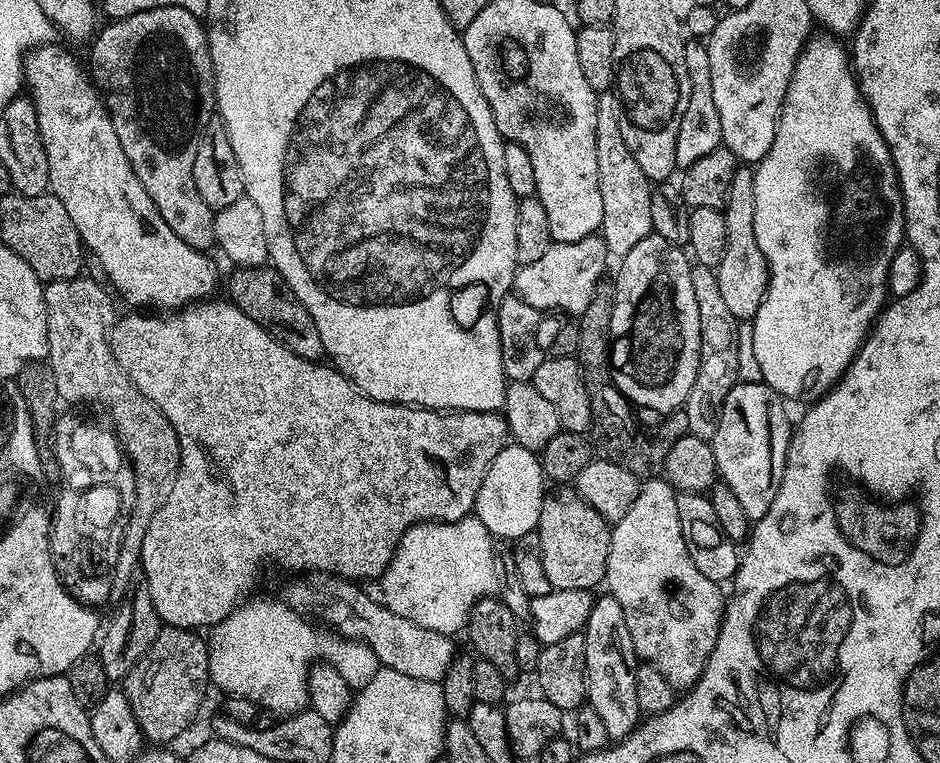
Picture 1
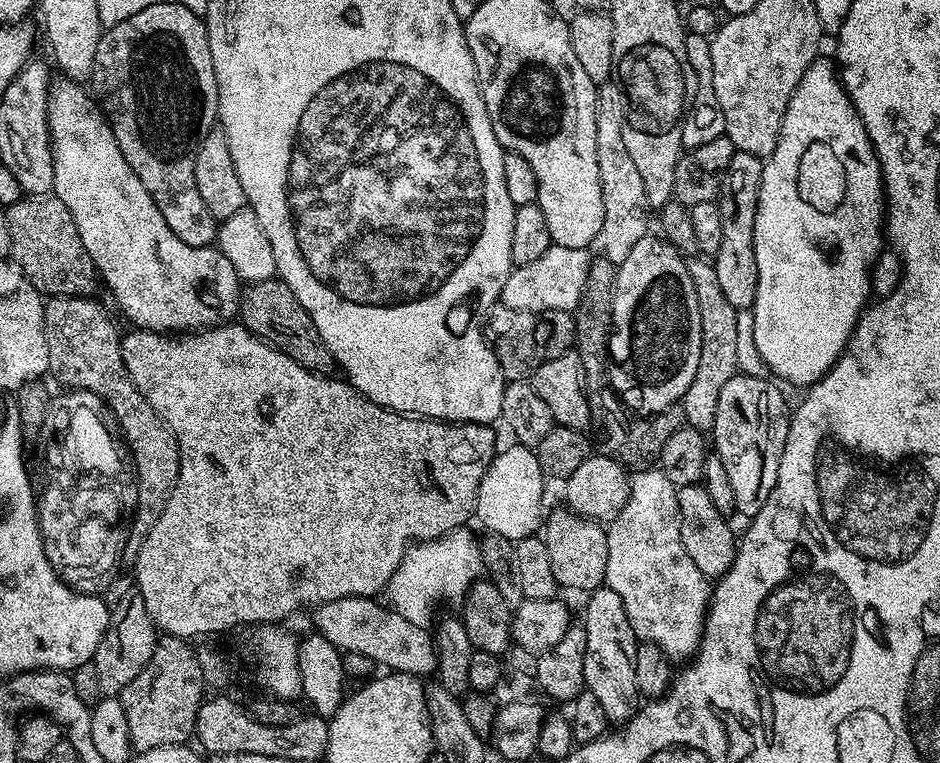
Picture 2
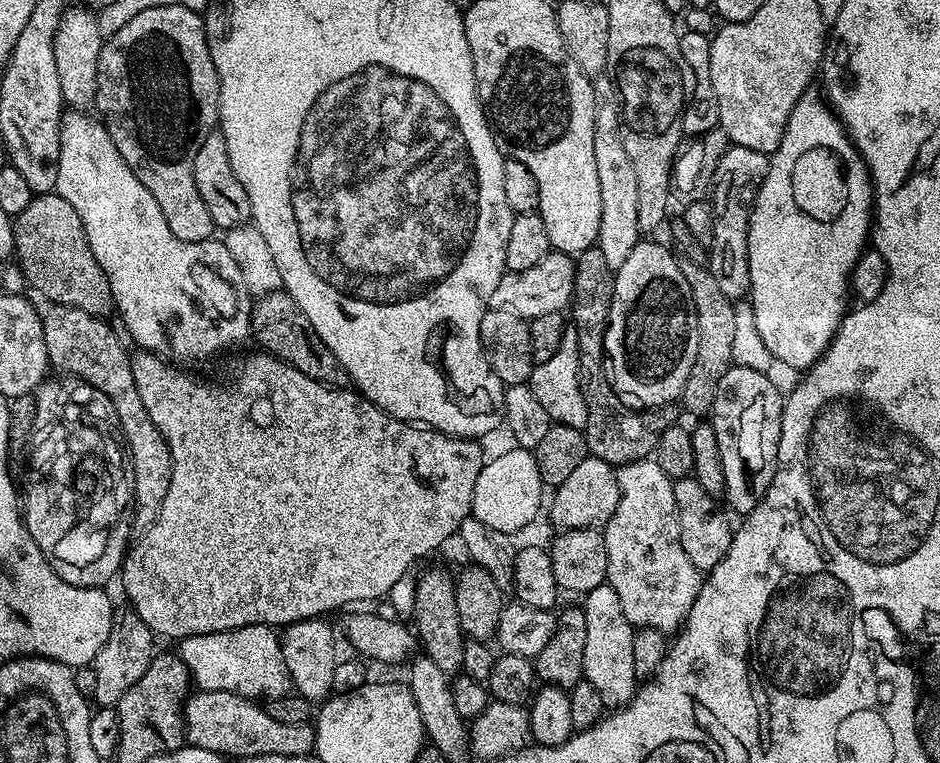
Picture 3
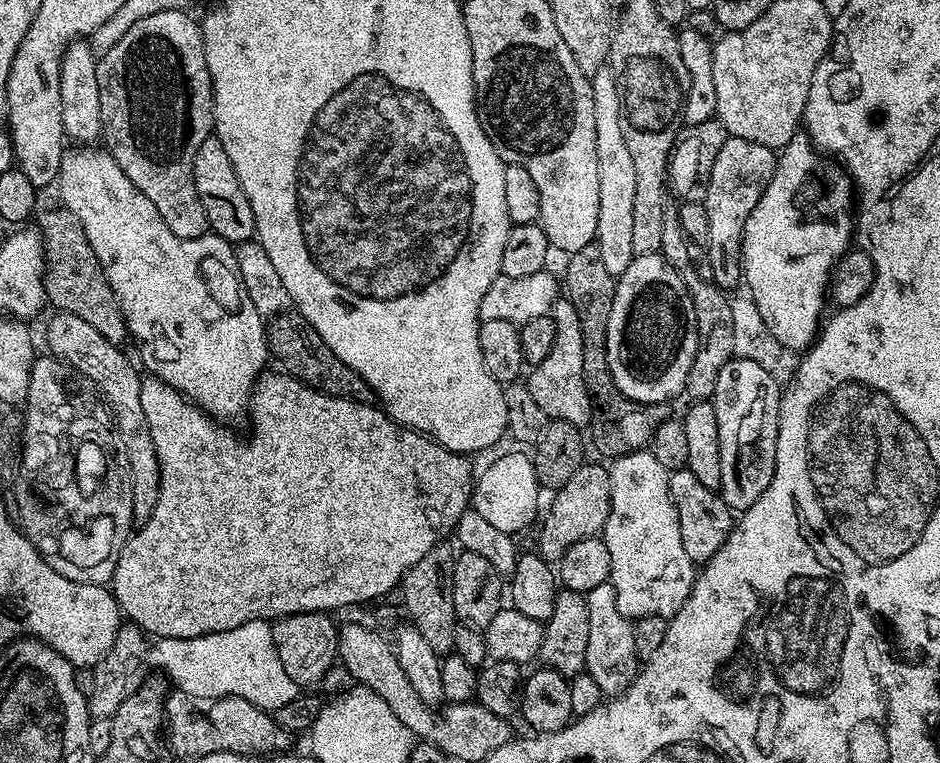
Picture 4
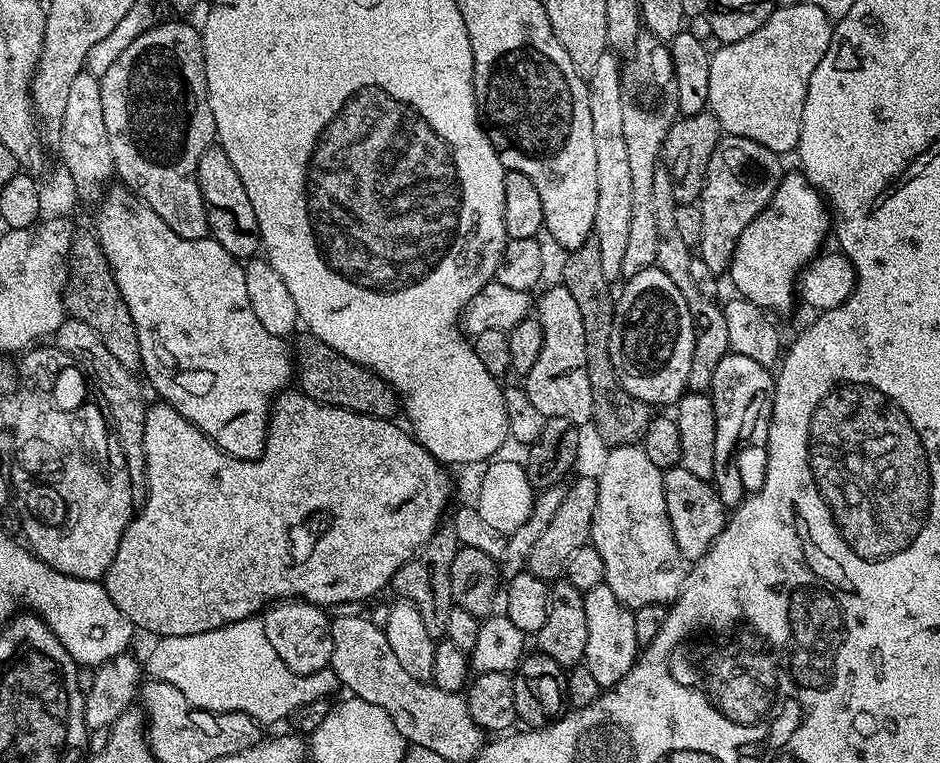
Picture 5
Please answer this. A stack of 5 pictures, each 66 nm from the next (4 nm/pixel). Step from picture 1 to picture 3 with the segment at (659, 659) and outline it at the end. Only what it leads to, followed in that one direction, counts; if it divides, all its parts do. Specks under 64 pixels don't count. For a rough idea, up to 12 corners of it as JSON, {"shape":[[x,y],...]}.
{"shape":[[619,465],[606,582],[636,628],[675,633],[702,574],[674,481]]}

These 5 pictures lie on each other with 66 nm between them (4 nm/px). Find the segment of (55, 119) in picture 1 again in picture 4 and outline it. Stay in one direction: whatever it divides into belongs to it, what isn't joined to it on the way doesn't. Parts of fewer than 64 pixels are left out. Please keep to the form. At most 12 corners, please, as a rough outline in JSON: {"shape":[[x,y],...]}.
{"shape":[[107,150],[63,207],[141,365],[213,420],[269,367],[236,248],[178,238]]}

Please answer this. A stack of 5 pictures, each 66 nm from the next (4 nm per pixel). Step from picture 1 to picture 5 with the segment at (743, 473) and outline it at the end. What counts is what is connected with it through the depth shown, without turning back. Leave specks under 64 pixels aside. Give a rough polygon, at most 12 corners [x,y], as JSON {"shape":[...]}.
{"shape":[[729,351],[714,369],[712,480],[725,509],[746,495],[732,459],[768,443],[776,381]]}

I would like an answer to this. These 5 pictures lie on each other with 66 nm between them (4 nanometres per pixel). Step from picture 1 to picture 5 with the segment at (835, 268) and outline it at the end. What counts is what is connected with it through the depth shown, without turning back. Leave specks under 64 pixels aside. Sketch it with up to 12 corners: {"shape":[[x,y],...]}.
{"shape":[[799,171],[742,230],[732,284],[788,308],[830,212]]}

